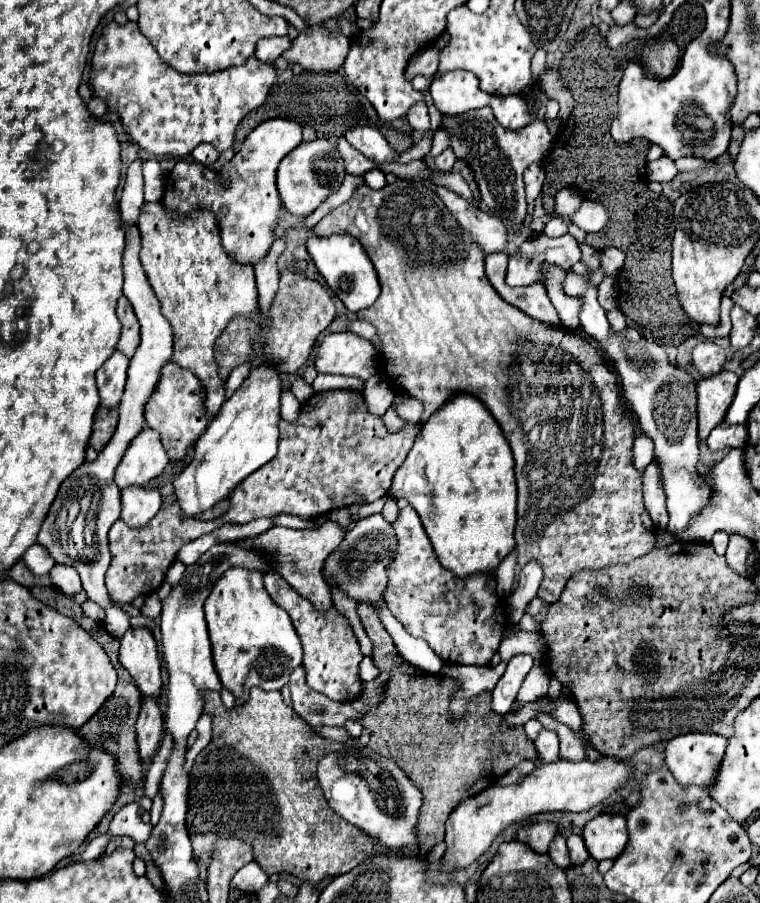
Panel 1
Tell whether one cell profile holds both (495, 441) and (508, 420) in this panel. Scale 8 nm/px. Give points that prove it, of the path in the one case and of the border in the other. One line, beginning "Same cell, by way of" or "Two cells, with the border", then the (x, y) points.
Two cells, with the border (475, 399), (480, 400), (483, 406), (489, 410), (490, 415), (493, 415), (498, 427), (501, 427), (507, 442), (509, 442), (514, 456), (515, 476)

